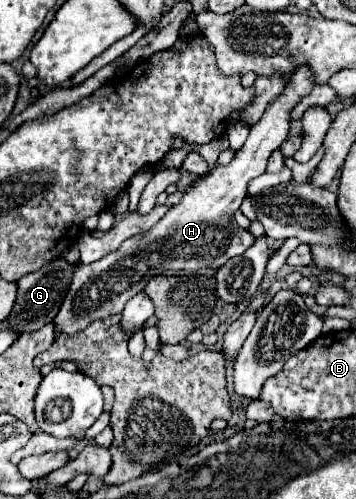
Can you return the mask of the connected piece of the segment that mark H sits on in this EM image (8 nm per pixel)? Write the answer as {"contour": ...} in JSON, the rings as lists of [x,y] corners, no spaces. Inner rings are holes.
{"contour":[[[301,66],[299,72],[293,72],[289,78],[287,78],[287,86],[283,88],[283,92],[267,106],[265,114],[261,116],[261,120],[257,124],[251,126],[251,134],[249,138],[245,140],[243,148],[235,152],[233,160],[223,166],[223,164],[217,164],[205,178],[201,178],[199,182],[195,182],[191,188],[185,190],[183,198],[179,204],[175,204],[151,230],[143,232],[143,234],[137,234],[133,236],[131,240],[125,240],[125,244],[107,254],[103,260],[99,262],[93,262],[93,264],[75,264],[75,272],[73,272],[73,280],[71,280],[71,286],[69,286],[69,292],[61,304],[61,310],[57,314],[57,318],[53,320],[55,324],[55,330],[57,332],[79,332],[79,328],[87,328],[87,324],[91,320],[97,320],[97,318],[103,318],[105,314],[119,314],[125,306],[125,302],[135,294],[135,292],[141,292],[145,288],[145,284],[149,282],[149,278],[153,276],[159,276],[163,274],[165,270],[199,270],[199,268],[219,268],[223,262],[227,262],[229,258],[233,256],[239,256],[243,254],[253,242],[255,242],[255,236],[249,232],[249,230],[243,230],[237,226],[237,222],[233,220],[233,214],[237,210],[237,204],[243,202],[243,198],[247,196],[247,184],[263,174],[267,170],[267,162],[269,162],[269,156],[275,148],[279,148],[285,138],[289,136],[289,130],[291,130],[291,110],[299,104],[299,100],[303,96],[307,96],[313,88],[315,88],[315,74],[311,72],[311,68],[307,66]]]}

